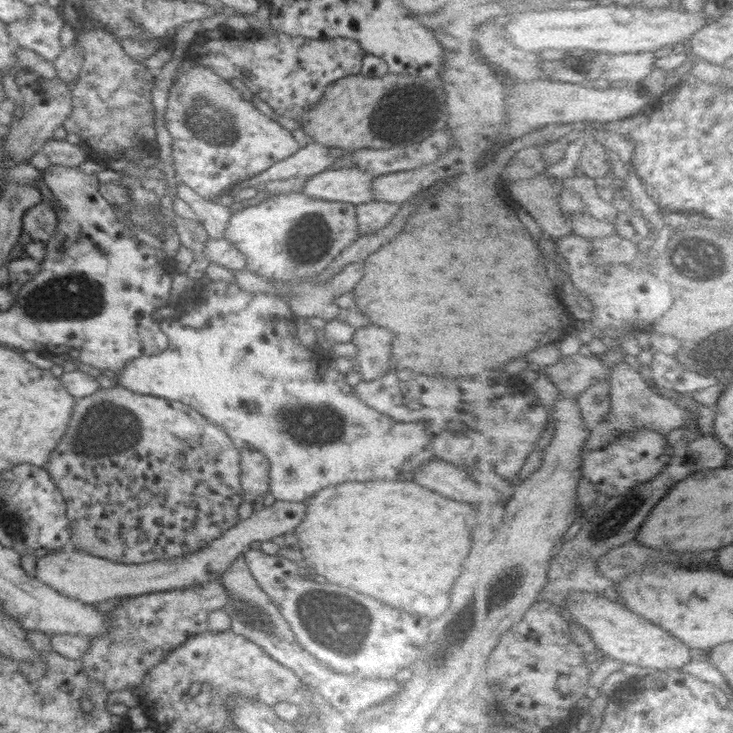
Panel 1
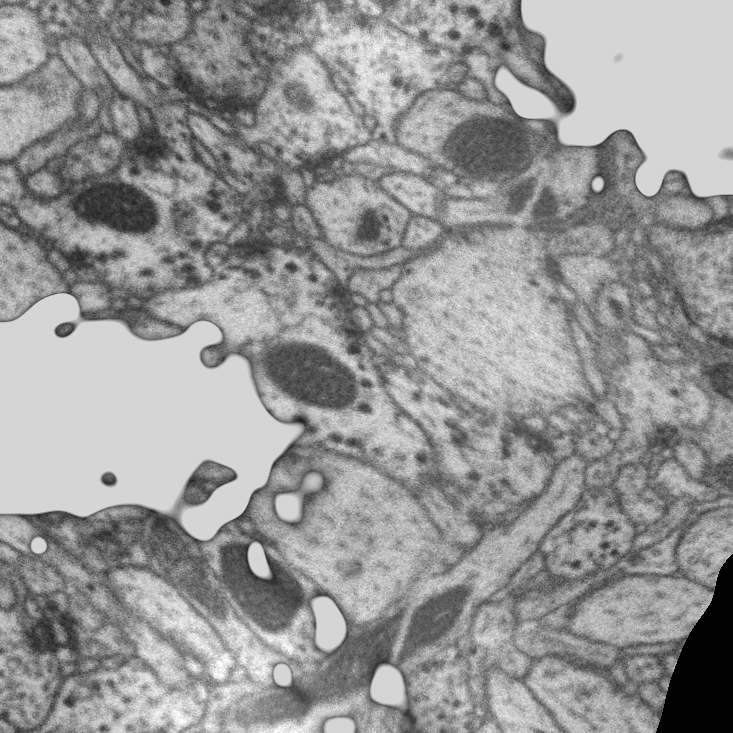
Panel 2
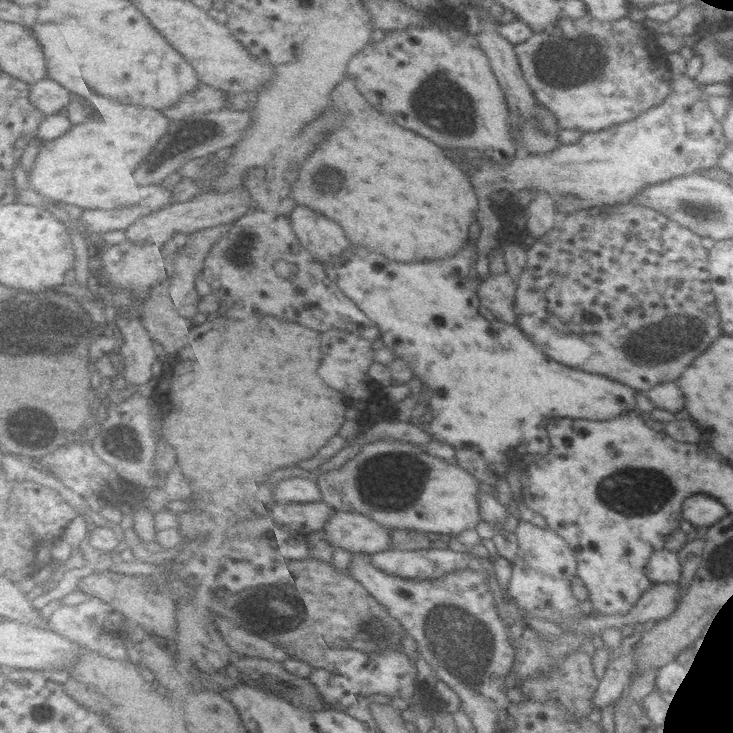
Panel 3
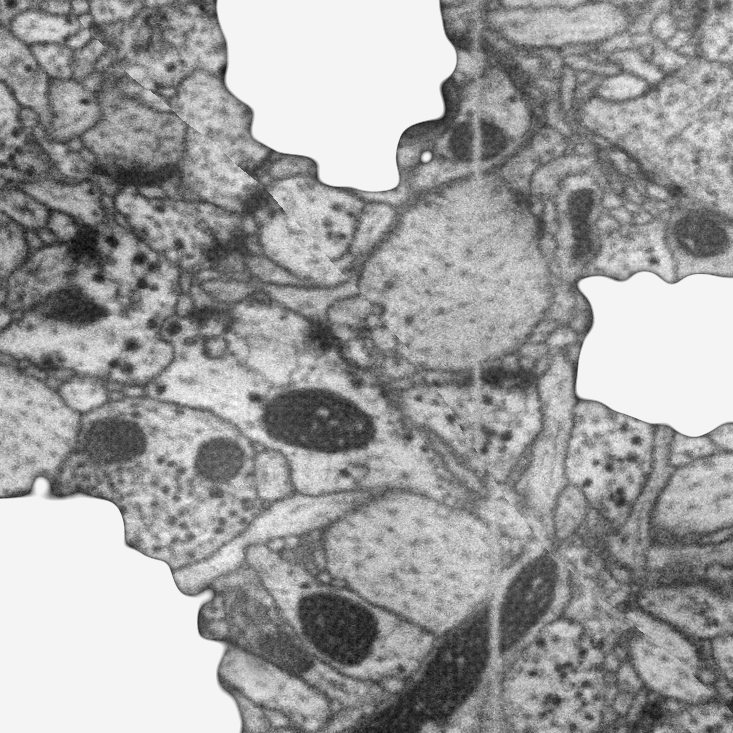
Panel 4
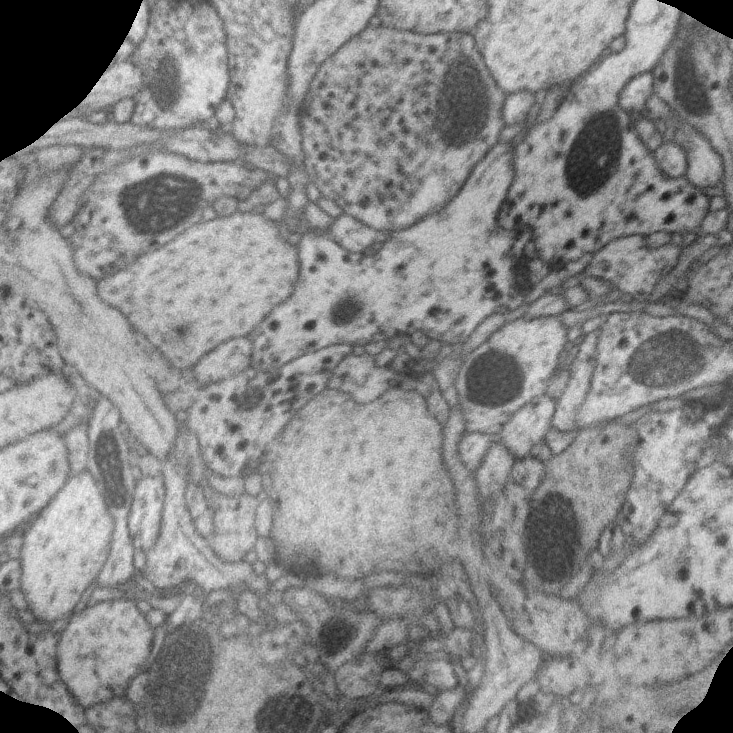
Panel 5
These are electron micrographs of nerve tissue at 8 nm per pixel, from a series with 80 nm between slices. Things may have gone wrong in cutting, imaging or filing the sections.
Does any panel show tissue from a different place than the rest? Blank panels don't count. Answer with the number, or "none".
none

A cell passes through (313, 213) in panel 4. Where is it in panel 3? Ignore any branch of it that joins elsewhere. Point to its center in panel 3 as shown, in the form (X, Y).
(399, 484)

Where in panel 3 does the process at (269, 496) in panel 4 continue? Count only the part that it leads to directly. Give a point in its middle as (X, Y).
(497, 293)

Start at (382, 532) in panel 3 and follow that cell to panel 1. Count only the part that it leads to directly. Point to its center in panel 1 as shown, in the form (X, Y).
(352, 186)

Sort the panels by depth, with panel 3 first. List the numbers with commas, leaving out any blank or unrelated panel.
3, 5, 1, 2, 4

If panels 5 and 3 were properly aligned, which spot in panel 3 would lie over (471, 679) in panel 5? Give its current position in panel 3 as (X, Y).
(110, 563)

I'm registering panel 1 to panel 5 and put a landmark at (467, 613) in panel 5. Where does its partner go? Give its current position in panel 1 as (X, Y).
(517, 158)

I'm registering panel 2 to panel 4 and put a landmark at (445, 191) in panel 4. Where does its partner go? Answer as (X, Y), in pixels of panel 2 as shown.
(483, 233)

